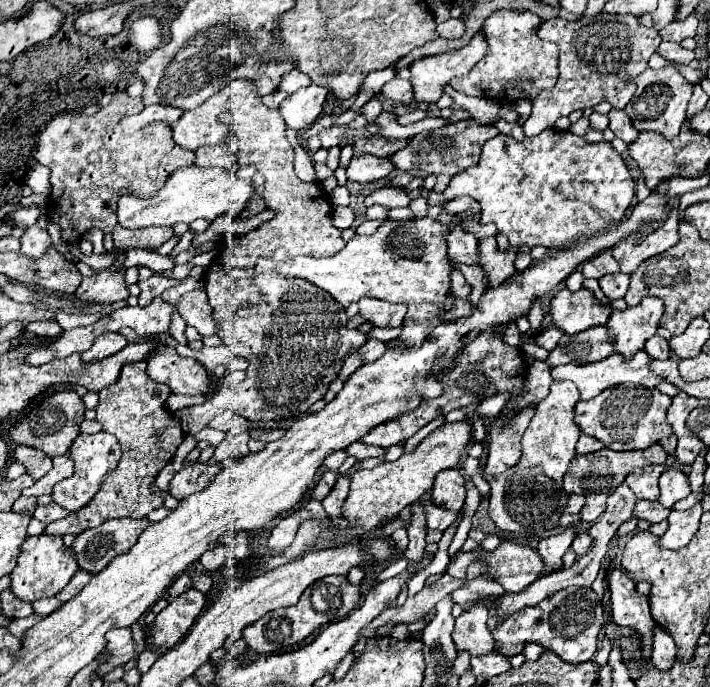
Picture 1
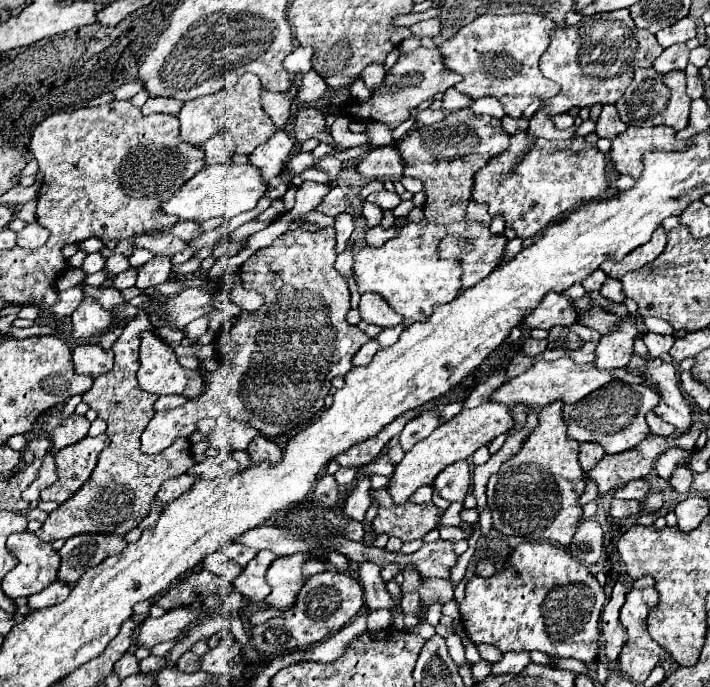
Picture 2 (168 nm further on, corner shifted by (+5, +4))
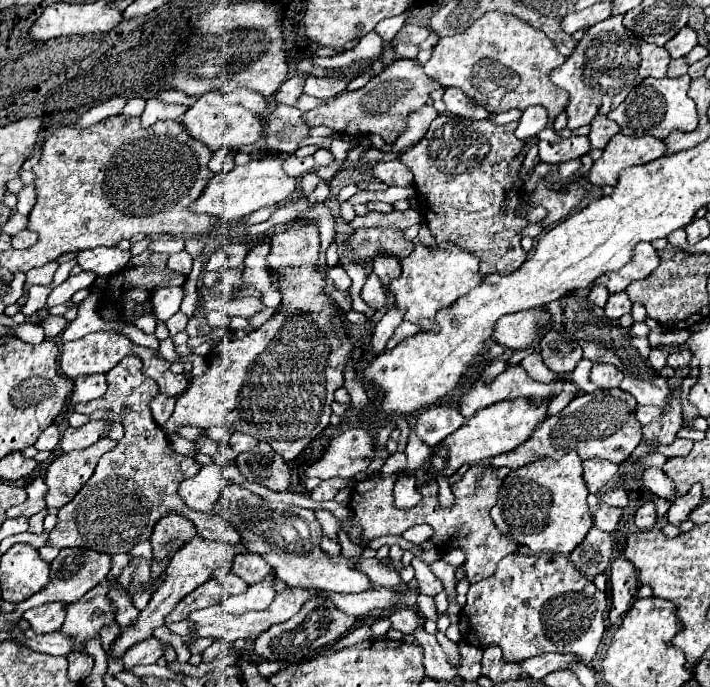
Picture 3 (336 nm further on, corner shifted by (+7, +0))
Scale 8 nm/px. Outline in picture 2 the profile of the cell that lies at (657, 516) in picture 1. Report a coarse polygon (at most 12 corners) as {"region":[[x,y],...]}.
{"region":[[614,499],[612,517],[632,517],[642,513],[640,501]]}

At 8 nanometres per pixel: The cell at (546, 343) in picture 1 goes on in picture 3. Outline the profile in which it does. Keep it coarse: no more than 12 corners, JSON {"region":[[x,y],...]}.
{"region":[[540,353],[522,359],[528,377],[540,383],[562,379],[542,363]]}

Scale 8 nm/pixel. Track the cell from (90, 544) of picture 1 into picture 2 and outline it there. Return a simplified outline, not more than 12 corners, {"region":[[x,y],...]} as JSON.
{"region":[[112,533],[66,539],[58,579],[74,585],[86,569],[120,553]]}

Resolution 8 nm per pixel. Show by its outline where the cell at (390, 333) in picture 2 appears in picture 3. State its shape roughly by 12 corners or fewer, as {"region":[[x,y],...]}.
{"region":[[404,323],[390,337],[386,349],[394,349],[404,339],[420,333],[418,325]]}

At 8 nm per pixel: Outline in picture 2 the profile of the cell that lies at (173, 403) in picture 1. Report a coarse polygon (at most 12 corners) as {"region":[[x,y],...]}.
{"region":[[182,395],[158,397],[156,411],[168,411],[184,405]]}

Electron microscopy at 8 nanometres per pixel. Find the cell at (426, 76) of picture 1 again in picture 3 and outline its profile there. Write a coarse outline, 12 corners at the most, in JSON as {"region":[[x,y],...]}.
{"region":[[396,59],[302,119],[392,145],[440,85]]}

